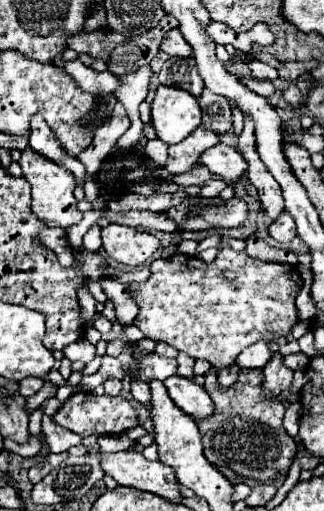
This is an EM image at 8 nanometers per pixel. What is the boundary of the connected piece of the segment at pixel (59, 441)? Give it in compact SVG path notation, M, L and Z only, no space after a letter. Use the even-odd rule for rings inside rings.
M42 417L42 429L44 429L46 441L48 441L52 453L64 453L82 441L82 437L78 433L58 427L50 417Z

